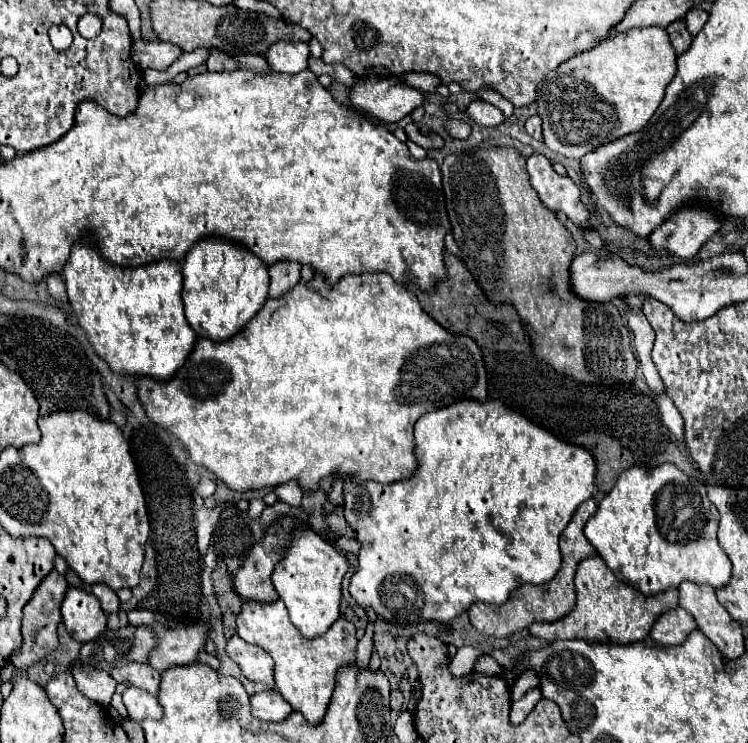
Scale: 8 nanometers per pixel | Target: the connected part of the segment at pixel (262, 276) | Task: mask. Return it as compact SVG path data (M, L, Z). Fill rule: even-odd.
M202 238L194 250L186 254L184 266L184 310L190 326L198 336L210 340L226 340L236 334L250 318L256 316L268 296L268 266L256 254L244 250L226 238Z

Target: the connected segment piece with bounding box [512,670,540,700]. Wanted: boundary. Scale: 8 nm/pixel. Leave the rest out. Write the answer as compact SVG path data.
M534 670L524 672L524 674L516 680L516 684L512 686L512 700L518 700L524 692L528 692L530 688L534 688L534 686L538 686L538 684L540 684L540 680L538 680L538 674L536 674Z

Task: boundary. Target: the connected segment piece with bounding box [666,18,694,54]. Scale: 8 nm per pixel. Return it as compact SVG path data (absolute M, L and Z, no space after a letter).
M684 18L672 22L666 30L668 30L668 34L670 34L670 42L672 42L676 54L684 54L684 52L690 48L692 40L694 40L692 34L686 30L686 22L684 22Z

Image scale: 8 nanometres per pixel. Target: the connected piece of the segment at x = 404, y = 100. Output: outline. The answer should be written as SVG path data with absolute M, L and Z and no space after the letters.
M368 76L358 80L350 92L352 106L384 122L398 122L422 106L424 92L408 86L398 76Z

